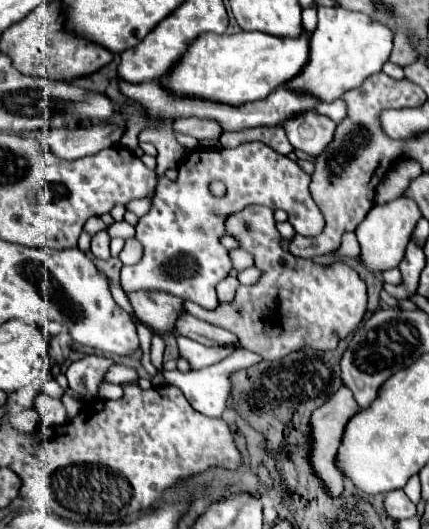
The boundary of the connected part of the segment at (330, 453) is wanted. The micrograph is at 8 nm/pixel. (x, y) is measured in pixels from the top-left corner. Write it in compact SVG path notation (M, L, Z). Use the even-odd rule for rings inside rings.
M340 387L320 409L316 409L312 413L312 419L310 419L310 425L312 425L312 453L310 453L310 461L312 461L312 467L316 469L318 477L328 485L328 491L332 497L338 497L342 495L344 491L344 483L346 483L346 477L342 475L342 471L336 467L336 453L338 453L338 447L340 447L340 441L342 441L342 433L344 433L344 427L346 423L354 417L354 413L358 413L360 407L356 405L354 397L352 397L352 391L348 387Z

